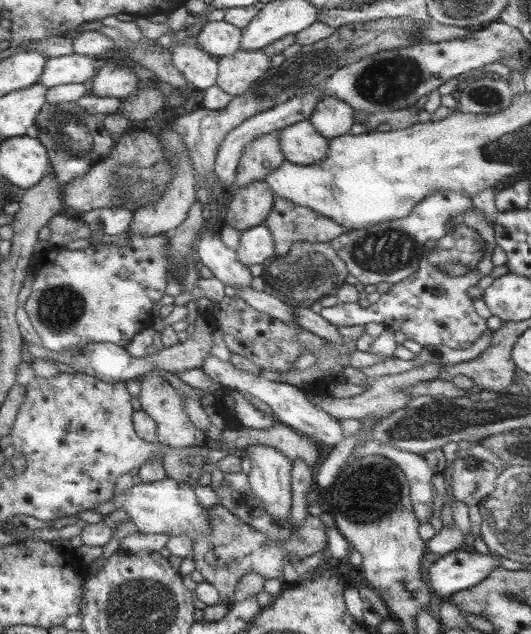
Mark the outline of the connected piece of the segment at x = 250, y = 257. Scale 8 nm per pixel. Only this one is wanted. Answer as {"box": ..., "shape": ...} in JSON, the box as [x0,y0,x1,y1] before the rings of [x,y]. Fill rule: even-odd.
{"box":[236,224,275,267],"shape":[[[261,224],[243,231],[236,254],[247,267],[263,264],[266,259],[275,256],[275,240],[269,228]]]}

